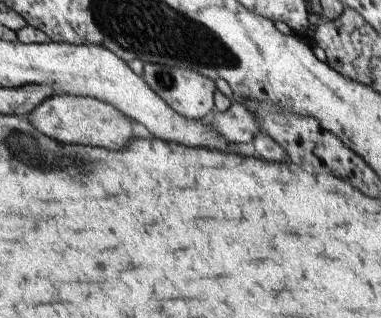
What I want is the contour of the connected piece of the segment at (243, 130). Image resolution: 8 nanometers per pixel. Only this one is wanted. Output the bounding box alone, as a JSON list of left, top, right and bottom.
[211,100,261,145]

